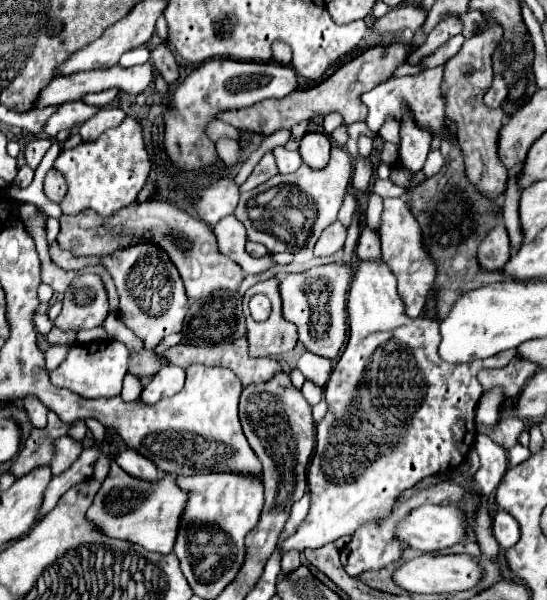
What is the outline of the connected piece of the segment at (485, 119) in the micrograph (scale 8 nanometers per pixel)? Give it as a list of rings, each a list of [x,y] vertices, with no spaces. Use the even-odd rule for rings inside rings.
[[[484,17],[484,29],[480,29],[476,35],[464,41],[462,49],[446,61],[444,69],[444,99],[448,101],[448,117],[452,117],[458,123],[458,143],[462,147],[464,159],[466,159],[466,175],[468,179],[478,185],[484,193],[490,197],[498,197],[504,191],[504,185],[508,181],[508,169],[498,157],[498,135],[504,125],[506,113],[502,107],[490,109],[482,103],[484,89],[492,83],[492,53],[502,41],[504,29],[500,23],[496,23],[490,17]]]

